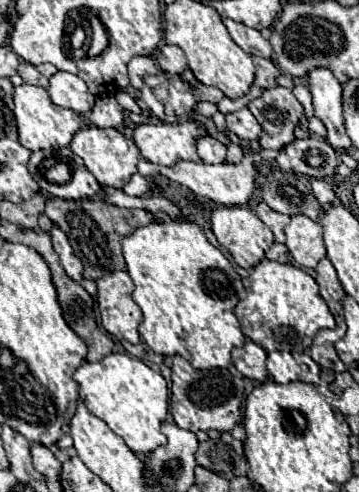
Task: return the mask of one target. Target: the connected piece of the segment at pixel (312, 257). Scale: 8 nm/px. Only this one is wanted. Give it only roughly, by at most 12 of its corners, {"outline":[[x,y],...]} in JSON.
{"outline":[[307,216],[285,228],[289,254],[305,268],[325,256],[323,228]]}

